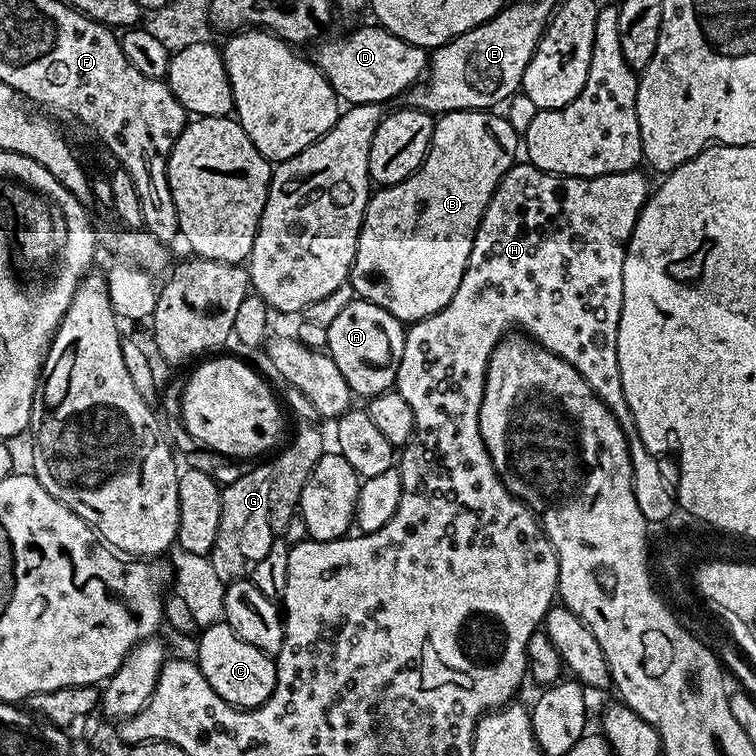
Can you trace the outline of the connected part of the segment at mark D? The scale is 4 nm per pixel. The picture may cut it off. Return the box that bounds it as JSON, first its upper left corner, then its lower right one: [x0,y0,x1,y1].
[314,26,430,106]

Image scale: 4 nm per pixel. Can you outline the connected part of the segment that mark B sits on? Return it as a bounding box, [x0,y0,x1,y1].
[350,110,522,322]

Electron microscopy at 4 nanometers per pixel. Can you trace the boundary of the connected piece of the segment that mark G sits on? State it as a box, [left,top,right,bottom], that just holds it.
[210,423,326,580]

